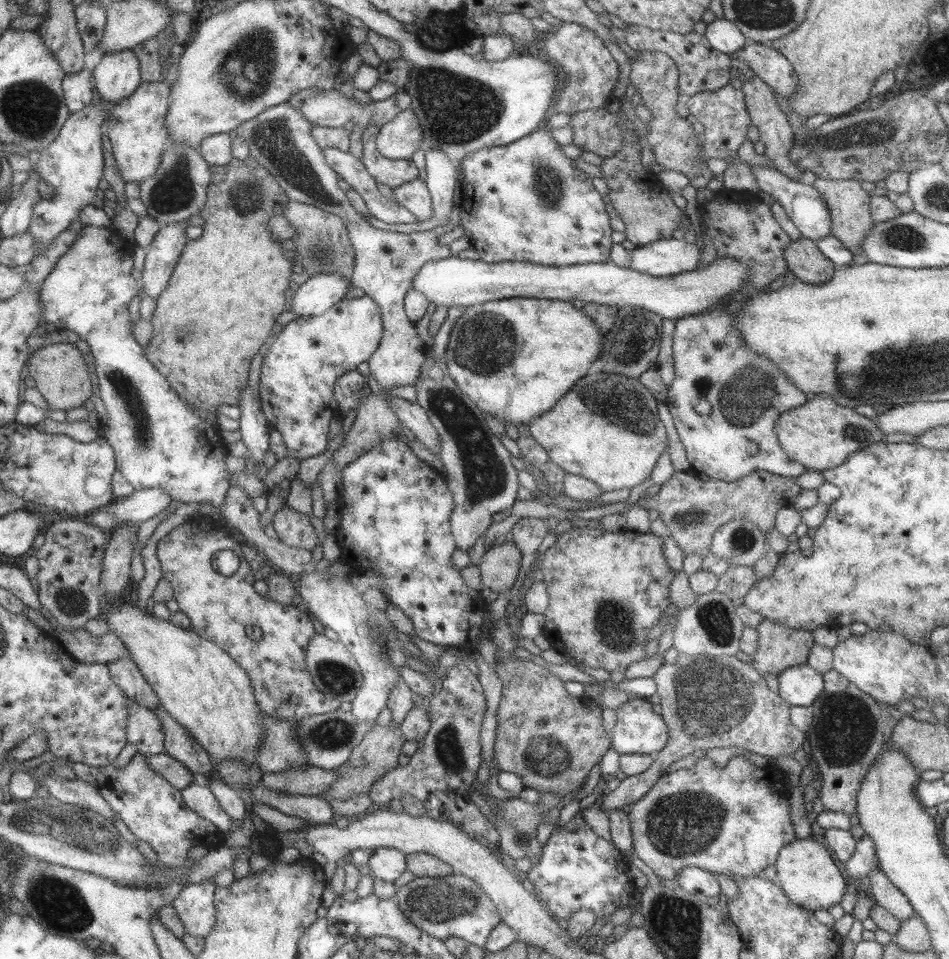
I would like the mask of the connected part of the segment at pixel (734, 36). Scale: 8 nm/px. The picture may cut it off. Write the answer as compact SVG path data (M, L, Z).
M723 17L715 18L713 22L706 24L704 35L711 48L723 54L737 52L748 43L735 24Z

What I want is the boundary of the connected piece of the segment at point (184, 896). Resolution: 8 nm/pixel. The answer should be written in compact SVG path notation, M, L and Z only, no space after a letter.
M212 880L199 884L184 884L175 898L171 899L170 905L179 917L185 933L205 938L214 928L214 890Z

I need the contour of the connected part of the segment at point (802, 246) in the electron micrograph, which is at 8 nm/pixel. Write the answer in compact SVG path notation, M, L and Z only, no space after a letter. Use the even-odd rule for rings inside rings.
M803 236L789 241L787 247L783 249L783 260L793 276L805 284L827 282L837 268L831 260L819 252L814 239Z

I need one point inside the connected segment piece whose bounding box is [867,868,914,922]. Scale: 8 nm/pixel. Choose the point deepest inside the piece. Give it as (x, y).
(884, 893)

